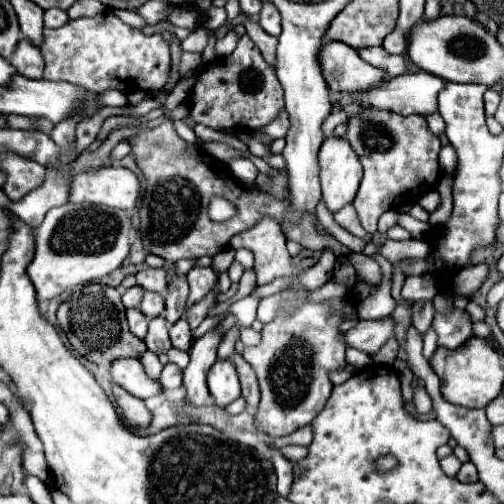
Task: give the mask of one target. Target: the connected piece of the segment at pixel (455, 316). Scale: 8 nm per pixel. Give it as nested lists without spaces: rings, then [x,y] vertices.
[[[464,310],[436,314],[432,328],[438,334],[438,344],[444,348],[458,348],[472,336],[472,320]]]

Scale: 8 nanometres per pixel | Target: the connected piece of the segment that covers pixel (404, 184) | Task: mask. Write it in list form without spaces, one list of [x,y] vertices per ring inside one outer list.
[[[352,104],[352,108],[354,114],[348,120],[346,140],[364,166],[364,178],[352,206],[356,208],[362,228],[366,232],[376,232],[376,222],[384,212],[414,204],[424,192],[436,188],[442,176],[438,170],[438,152],[442,144],[440,138],[428,130],[426,120],[416,114],[402,116],[360,104]]]

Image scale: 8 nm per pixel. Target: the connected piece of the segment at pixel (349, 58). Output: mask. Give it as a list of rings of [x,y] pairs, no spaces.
[[[326,42],[320,48],[320,70],[328,88],[336,92],[368,90],[386,78],[386,72],[370,66],[344,42]]]

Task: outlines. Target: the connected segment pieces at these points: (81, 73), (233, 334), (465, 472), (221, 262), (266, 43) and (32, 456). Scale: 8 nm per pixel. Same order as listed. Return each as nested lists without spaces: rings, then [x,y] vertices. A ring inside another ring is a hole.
[[[102,12],[94,18],[76,18],[76,20],[70,20],[62,28],[44,30],[42,56],[46,62],[46,68],[44,68],[46,80],[72,82],[76,86],[84,86],[86,90],[94,90],[96,94],[104,92],[108,88],[116,88],[124,94],[134,92],[134,90],[158,92],[164,88],[164,84],[168,80],[168,72],[170,72],[168,42],[160,34],[152,34],[152,36],[142,34],[142,30],[136,30],[136,28],[124,24],[112,12]]]
[[[232,328],[226,336],[224,336],[224,340],[220,342],[220,346],[218,346],[218,358],[220,360],[228,360],[230,356],[232,356],[232,352],[234,352],[234,342],[238,340],[238,330],[236,328]]]
[[[472,462],[462,464],[462,468],[460,468],[460,472],[458,472],[458,476],[456,476],[456,478],[458,478],[458,480],[462,480],[462,482],[476,482],[476,480],[478,480],[476,466],[474,466]]]
[[[230,248],[222,250],[218,256],[214,256],[212,258],[212,270],[216,272],[216,276],[220,276],[222,272],[226,272],[230,268],[232,260],[234,260],[234,250],[230,250]]]
[[[244,22],[246,26],[246,34],[250,36],[250,40],[260,48],[264,60],[272,66],[276,66],[276,46],[278,46],[278,38],[266,34],[258,22]]]
[[[22,446],[22,448],[22,464],[24,469],[45,483],[51,482],[52,478],[43,452],[33,451],[30,448],[25,448],[25,446]]]

